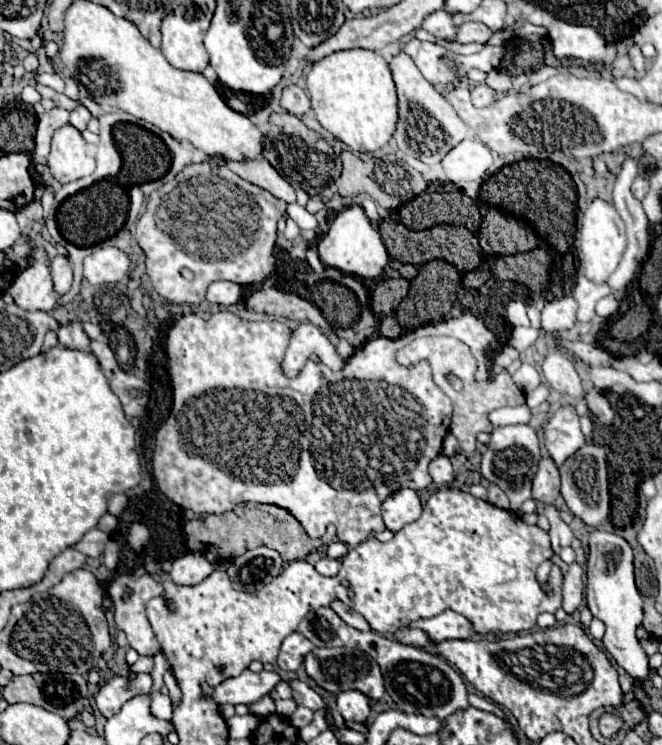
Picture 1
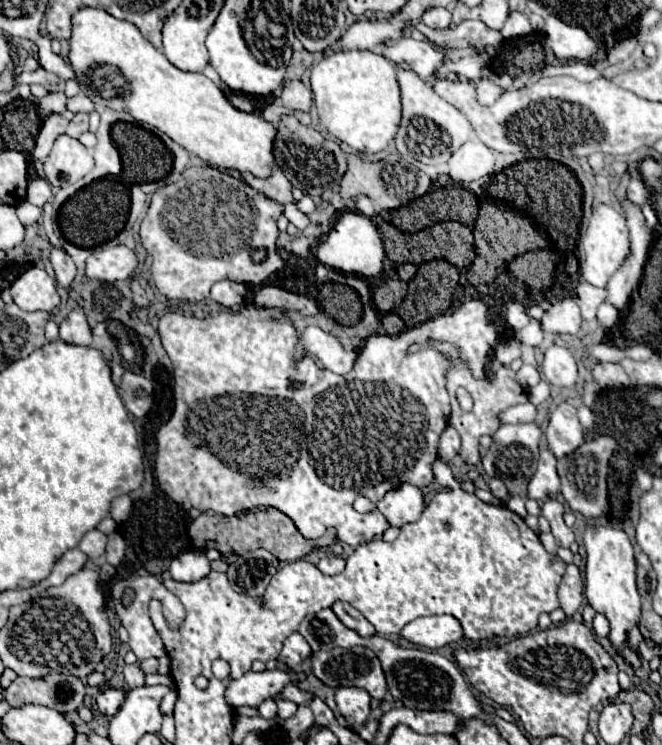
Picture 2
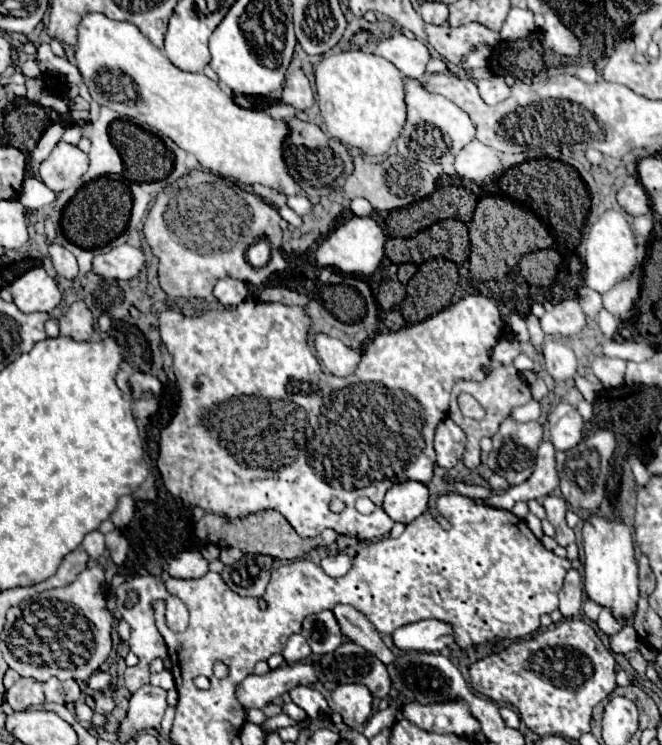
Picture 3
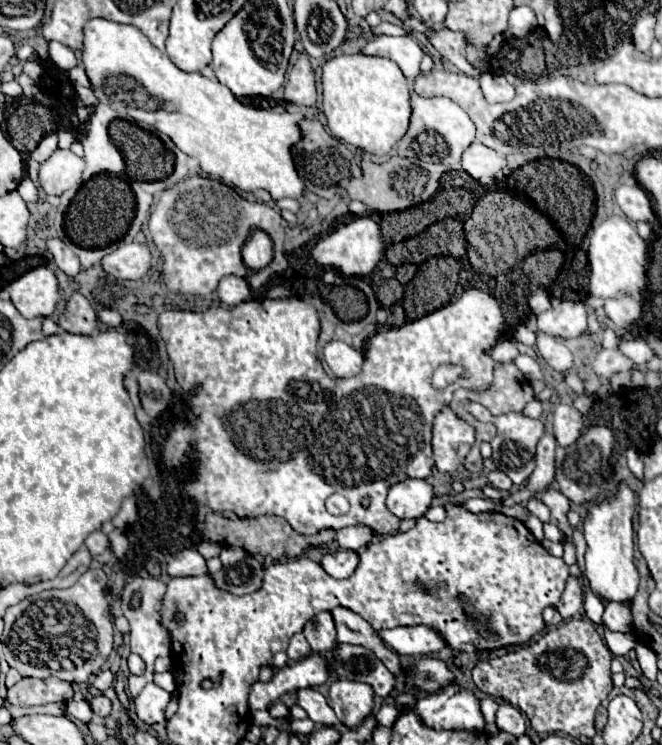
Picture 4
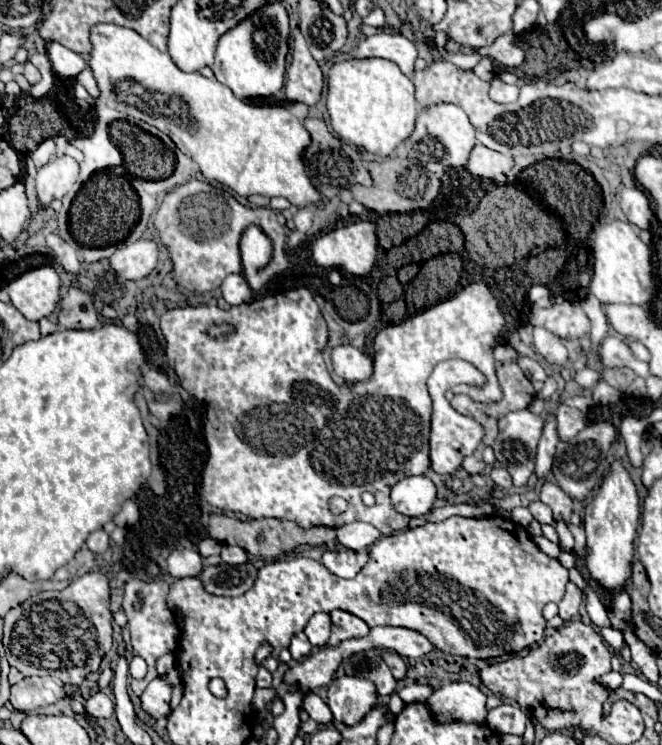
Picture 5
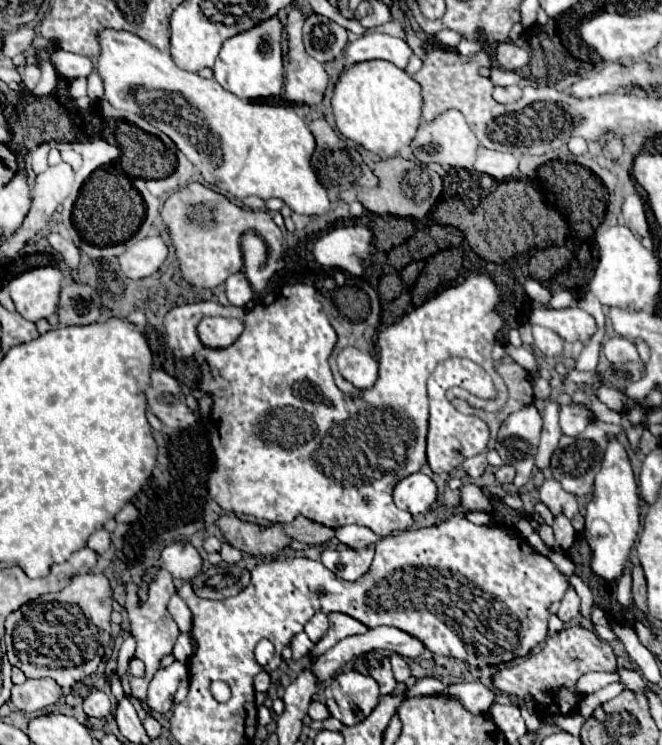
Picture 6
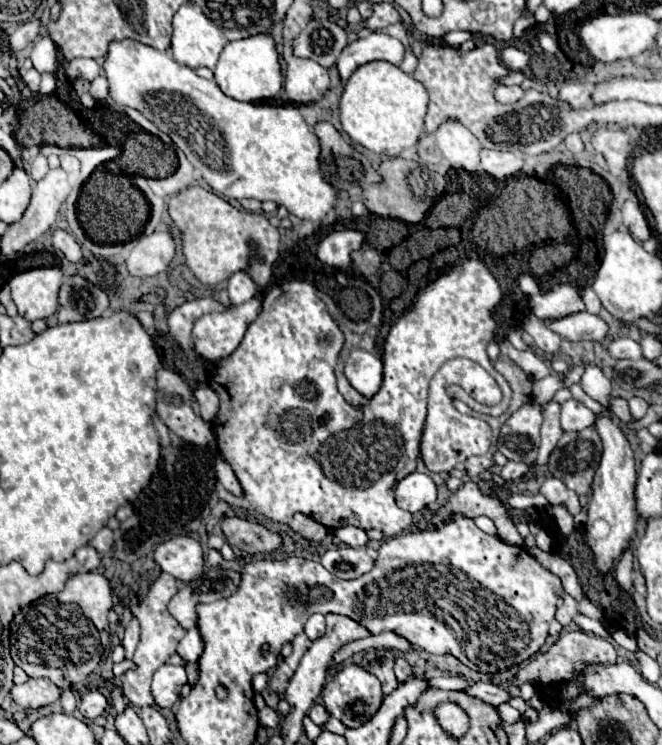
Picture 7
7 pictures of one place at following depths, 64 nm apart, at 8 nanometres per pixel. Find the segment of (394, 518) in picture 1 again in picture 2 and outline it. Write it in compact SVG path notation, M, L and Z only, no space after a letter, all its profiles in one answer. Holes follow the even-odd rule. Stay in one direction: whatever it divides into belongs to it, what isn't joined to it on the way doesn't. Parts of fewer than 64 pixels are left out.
M400 484L398 488L390 490L382 500L377 503L359 495L354 502L354 508L361 513L378 509L392 526L404 526L408 522L416 522L424 510L424 492L414 484Z

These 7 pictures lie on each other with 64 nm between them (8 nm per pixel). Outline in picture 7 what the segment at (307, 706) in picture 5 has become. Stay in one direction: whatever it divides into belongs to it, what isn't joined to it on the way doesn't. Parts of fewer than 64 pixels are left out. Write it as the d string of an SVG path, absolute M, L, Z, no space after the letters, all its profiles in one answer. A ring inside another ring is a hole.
M314 704L312 708L310 708L310 714L308 714L310 718L312 718L312 722L314 724L318 724L318 726L324 726L326 722L328 722L328 712L326 712L326 708L322 706L322 704Z

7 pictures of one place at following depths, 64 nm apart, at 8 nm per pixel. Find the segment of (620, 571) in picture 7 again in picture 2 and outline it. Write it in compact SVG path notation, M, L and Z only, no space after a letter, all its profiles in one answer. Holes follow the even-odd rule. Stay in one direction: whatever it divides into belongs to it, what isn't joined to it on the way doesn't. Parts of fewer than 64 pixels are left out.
M596 614L594 622L592 622L592 630L598 636L608 636L610 634L610 622L608 622L608 618L604 614Z

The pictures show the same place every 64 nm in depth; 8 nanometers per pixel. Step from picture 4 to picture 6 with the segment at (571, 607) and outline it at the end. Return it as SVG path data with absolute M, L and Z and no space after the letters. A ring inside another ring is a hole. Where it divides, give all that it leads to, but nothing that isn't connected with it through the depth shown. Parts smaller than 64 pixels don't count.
M570 588L570 590L566 592L566 596L562 598L562 602L560 602L560 610L558 610L556 616L558 616L562 622L570 622L572 618L576 618L576 616L580 614L578 604L580 604L580 600L578 600L576 592Z

